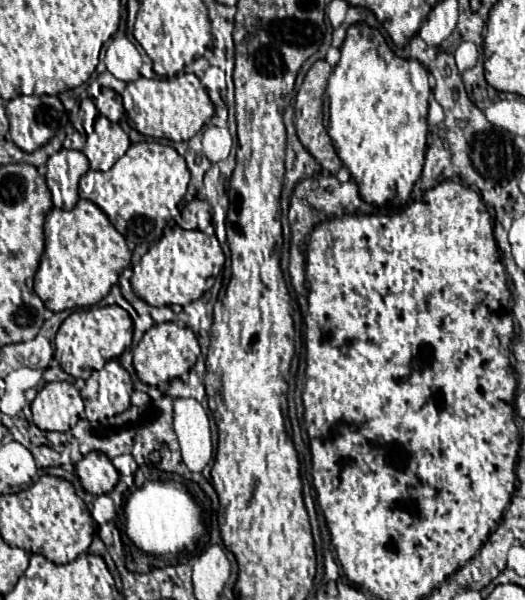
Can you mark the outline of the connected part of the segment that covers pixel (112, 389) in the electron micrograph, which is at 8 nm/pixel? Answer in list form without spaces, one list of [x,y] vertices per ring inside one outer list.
[[[116,359],[106,363],[102,371],[94,371],[80,389],[88,421],[108,425],[112,417],[130,407],[132,391],[132,379]]]

